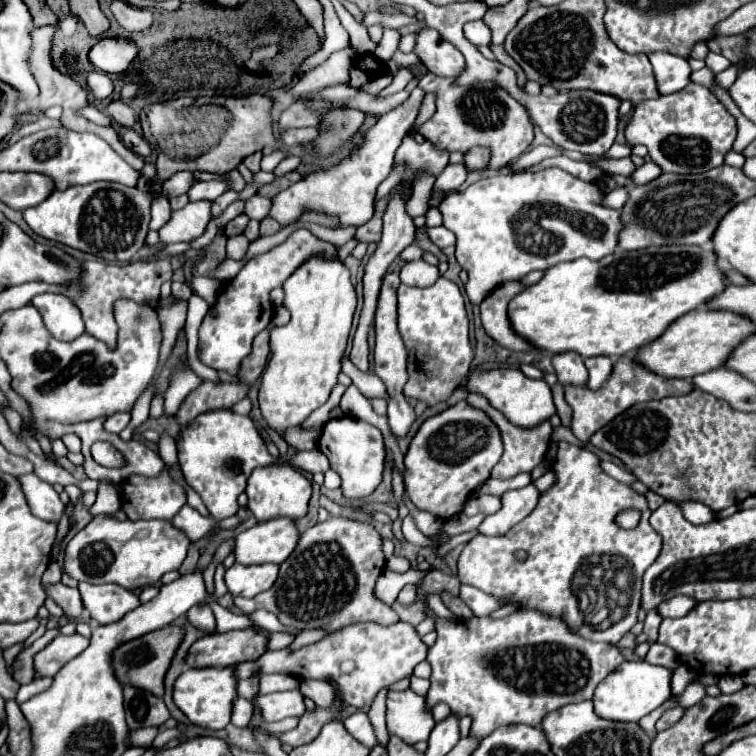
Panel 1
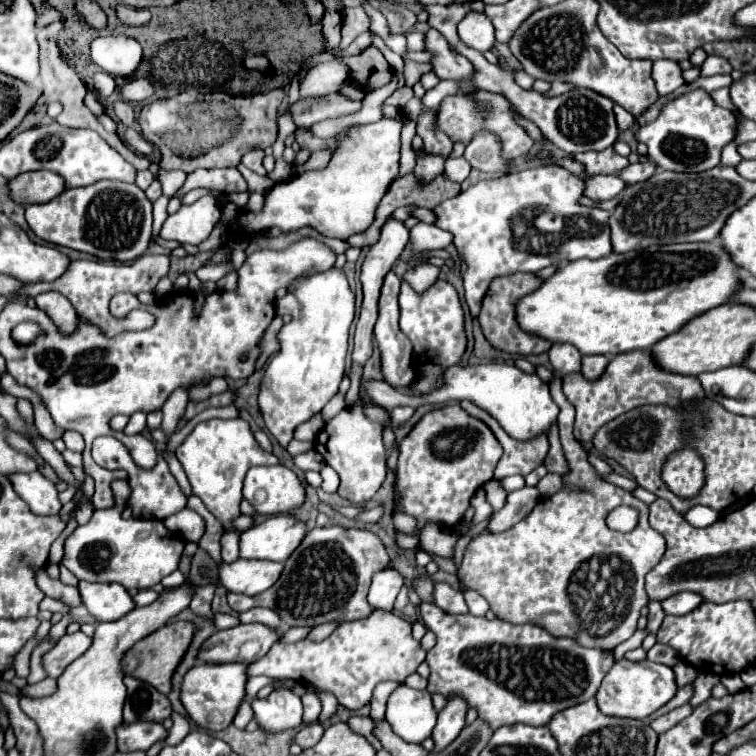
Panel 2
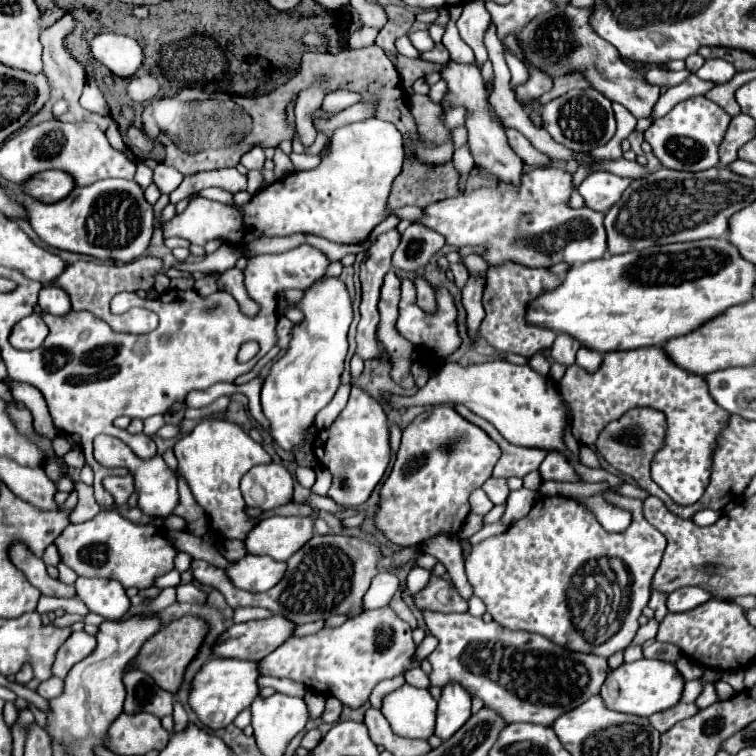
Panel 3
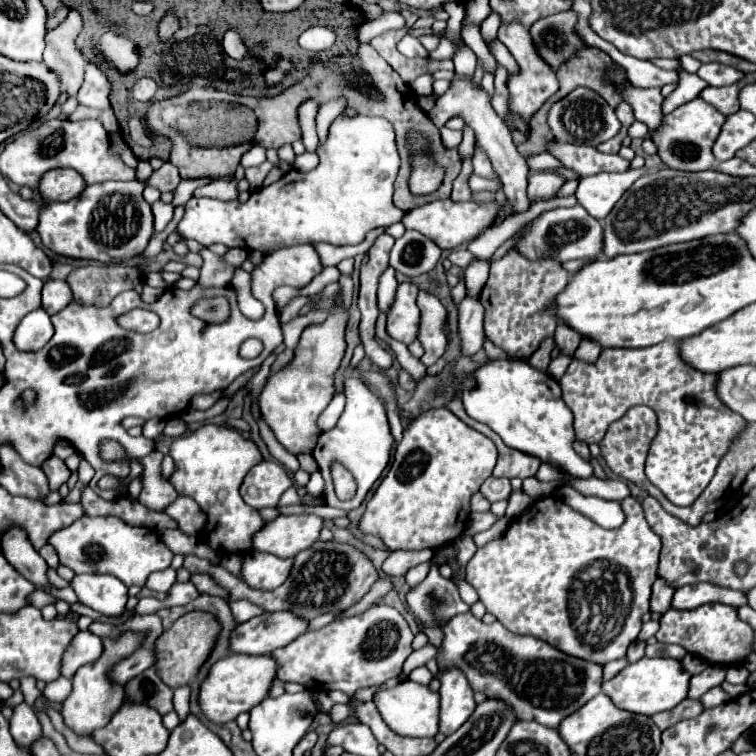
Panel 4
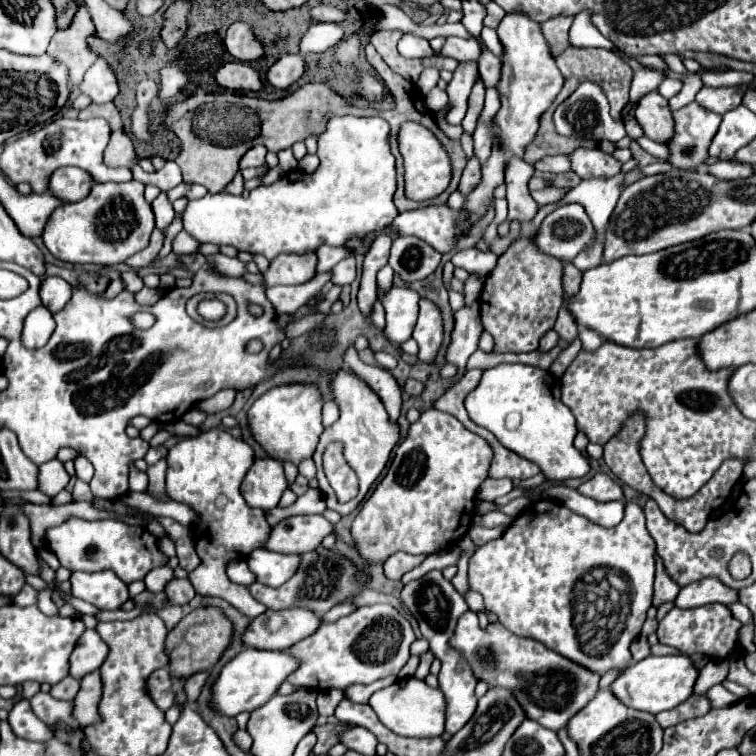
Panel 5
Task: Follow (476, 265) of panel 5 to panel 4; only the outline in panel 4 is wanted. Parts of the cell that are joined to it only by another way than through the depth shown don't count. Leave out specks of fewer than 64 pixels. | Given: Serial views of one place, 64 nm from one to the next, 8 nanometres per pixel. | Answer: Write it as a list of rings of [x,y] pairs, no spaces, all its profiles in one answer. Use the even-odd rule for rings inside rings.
[[[456,248],[456,250],[452,250],[452,252],[450,252],[448,260],[450,260],[454,266],[466,268],[466,266],[468,266],[468,262],[472,262],[472,260],[474,260],[474,256],[472,256],[466,248]]]

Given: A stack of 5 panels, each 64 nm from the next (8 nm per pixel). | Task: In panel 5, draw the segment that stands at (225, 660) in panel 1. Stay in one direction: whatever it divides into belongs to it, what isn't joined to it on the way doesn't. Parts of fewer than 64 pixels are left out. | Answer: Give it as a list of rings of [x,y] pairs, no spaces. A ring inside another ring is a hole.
[[[286,608],[278,612],[266,610],[248,624],[248,628],[242,634],[242,644],[246,648],[256,648],[256,650],[286,650],[288,646],[310,636],[318,626],[320,626],[320,618],[304,608]]]

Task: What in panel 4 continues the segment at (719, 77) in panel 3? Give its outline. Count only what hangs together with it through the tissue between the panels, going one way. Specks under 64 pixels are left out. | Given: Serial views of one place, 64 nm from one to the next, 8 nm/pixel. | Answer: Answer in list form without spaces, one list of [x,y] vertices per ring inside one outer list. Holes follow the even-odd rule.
[[[708,62],[700,66],[698,76],[706,80],[710,86],[728,86],[732,82],[738,82],[744,74],[732,66],[724,66],[720,62]]]

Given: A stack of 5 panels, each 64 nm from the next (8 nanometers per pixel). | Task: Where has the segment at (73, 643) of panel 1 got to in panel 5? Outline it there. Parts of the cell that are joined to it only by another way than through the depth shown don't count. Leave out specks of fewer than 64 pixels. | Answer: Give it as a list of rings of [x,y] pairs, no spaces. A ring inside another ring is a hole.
[[[86,630],[80,636],[80,640],[72,652],[68,674],[72,678],[80,680],[84,674],[100,668],[106,656],[108,656],[108,644],[102,642],[102,638],[98,636],[96,630]]]

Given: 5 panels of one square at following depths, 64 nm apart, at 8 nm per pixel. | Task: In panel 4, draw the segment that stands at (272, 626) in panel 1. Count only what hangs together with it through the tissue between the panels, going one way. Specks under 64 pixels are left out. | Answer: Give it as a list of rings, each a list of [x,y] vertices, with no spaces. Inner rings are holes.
[[[232,600],[232,602],[230,602],[230,608],[232,608],[234,620],[236,620],[238,624],[242,624],[242,622],[254,618],[254,616],[264,614],[264,610],[262,610],[260,606],[254,606],[254,604],[246,602],[246,600]]]

